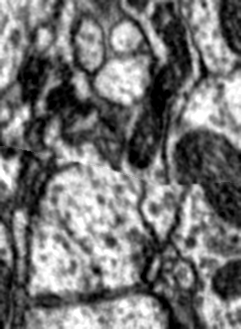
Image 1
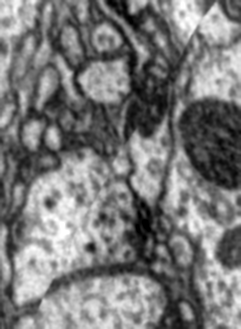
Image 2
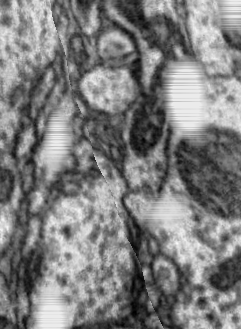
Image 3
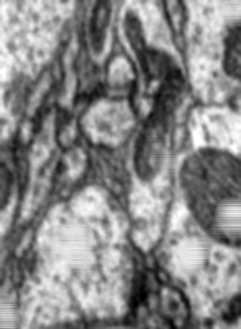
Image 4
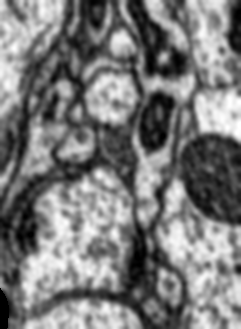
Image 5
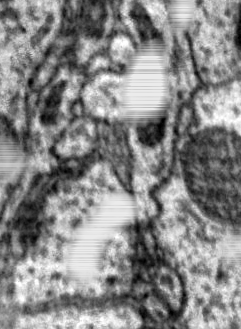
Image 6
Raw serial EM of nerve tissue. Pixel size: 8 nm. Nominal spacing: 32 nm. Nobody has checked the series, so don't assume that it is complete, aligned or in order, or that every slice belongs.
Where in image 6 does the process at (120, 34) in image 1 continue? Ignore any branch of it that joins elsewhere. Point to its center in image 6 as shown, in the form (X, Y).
(123, 49)

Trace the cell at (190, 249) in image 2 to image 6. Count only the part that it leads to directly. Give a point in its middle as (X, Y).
(170, 287)

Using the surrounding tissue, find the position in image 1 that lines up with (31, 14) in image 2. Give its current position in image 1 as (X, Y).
(50, 9)

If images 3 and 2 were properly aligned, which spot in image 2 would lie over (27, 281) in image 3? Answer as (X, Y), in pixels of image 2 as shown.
(9, 245)

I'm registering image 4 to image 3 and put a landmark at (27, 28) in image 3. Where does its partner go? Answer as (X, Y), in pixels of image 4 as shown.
(17, 31)

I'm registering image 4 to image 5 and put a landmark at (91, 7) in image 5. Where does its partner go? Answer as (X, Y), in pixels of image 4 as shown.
(91, 34)

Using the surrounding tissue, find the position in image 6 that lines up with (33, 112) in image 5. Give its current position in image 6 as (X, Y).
(32, 113)

